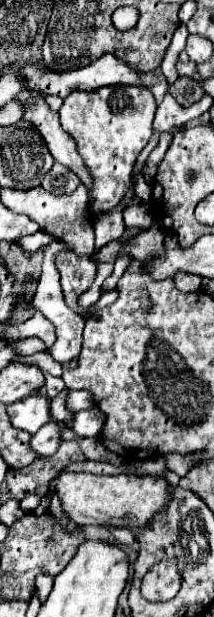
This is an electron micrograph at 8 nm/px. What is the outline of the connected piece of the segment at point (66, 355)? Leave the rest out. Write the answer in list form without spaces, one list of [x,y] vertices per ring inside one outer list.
[[[54,240],[54,248],[50,250],[50,246],[44,248],[44,262],[42,262],[42,276],[40,276],[40,282],[38,282],[38,288],[36,288],[36,296],[34,296],[34,308],[40,311],[55,327],[59,329],[58,338],[54,342],[54,346],[48,348],[46,354],[50,354],[58,364],[68,364],[70,360],[78,358],[80,356],[80,350],[82,350],[82,324],[84,324],[84,318],[80,318],[76,312],[72,312],[66,302],[64,302],[64,296],[62,296],[62,288],[60,288],[60,276],[58,276],[58,270],[54,266],[54,258],[60,250],[70,250],[66,248],[66,244]]]

